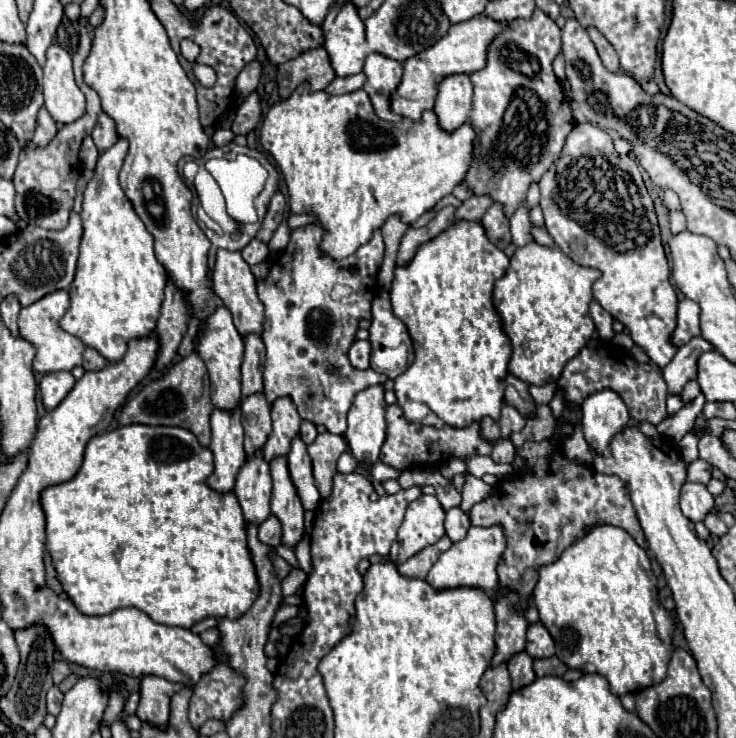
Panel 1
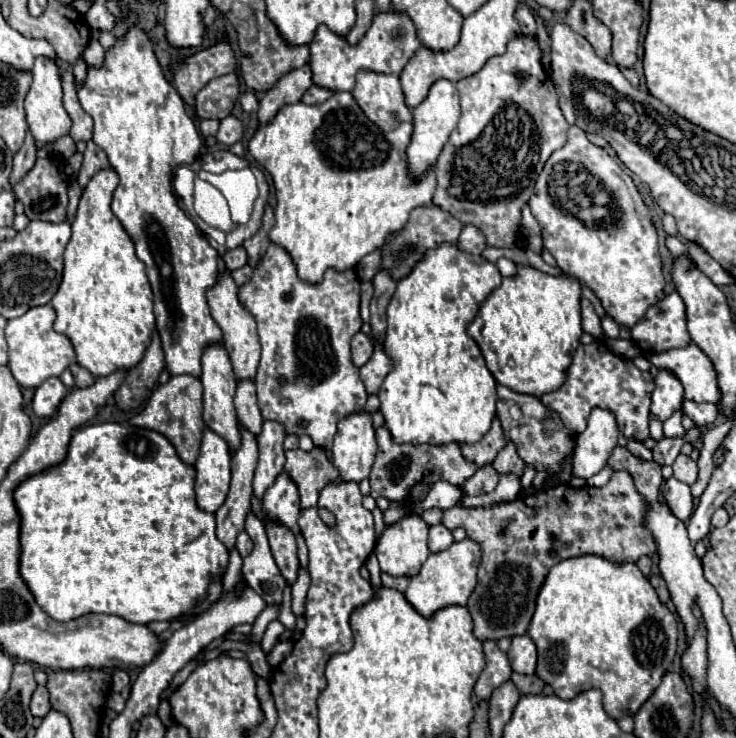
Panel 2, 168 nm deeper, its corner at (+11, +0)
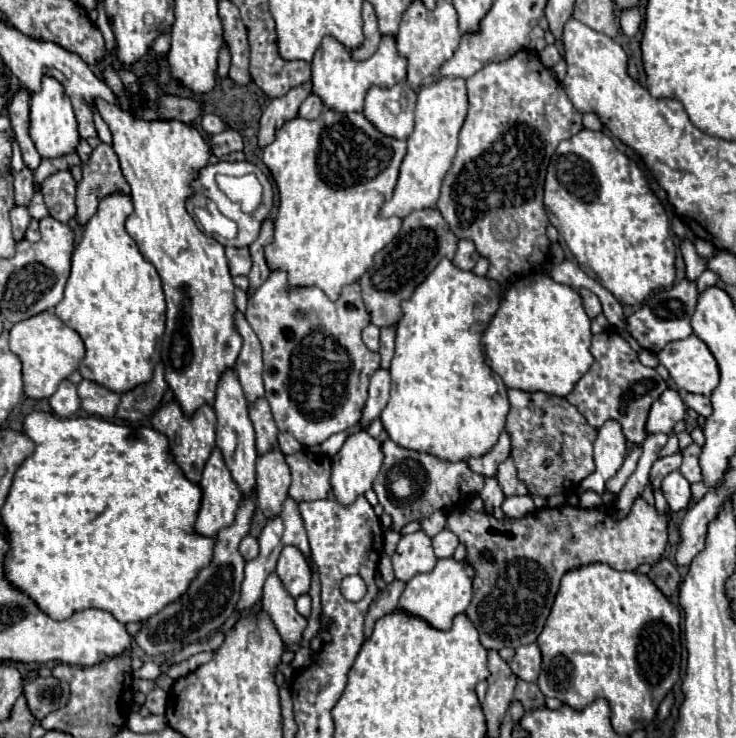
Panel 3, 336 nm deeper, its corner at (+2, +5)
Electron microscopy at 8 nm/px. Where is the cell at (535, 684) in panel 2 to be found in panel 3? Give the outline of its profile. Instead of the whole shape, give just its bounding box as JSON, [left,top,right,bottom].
[514,680,544,712]

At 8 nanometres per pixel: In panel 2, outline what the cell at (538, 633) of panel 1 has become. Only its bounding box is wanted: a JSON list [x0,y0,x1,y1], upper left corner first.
[507,635,537,675]

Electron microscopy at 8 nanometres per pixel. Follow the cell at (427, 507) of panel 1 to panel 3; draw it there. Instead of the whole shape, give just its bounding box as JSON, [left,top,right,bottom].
[392,530,436,582]

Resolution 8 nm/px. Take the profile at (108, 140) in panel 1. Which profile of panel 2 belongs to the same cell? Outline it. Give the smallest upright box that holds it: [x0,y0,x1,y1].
[77,141,109,187]

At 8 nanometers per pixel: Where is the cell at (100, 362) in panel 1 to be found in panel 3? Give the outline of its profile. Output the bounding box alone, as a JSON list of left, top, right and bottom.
[78,380,120,418]

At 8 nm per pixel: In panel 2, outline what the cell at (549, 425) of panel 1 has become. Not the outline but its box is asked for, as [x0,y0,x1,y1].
[493,443,525,477]

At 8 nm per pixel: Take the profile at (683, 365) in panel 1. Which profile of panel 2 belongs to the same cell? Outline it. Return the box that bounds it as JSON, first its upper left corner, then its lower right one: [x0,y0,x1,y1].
[651,369,683,421]

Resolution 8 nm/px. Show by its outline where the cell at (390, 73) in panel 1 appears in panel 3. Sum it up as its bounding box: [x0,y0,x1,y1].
[364,82,416,140]

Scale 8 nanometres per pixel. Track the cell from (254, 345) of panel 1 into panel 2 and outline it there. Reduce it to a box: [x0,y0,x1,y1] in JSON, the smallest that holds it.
[235,379,263,435]

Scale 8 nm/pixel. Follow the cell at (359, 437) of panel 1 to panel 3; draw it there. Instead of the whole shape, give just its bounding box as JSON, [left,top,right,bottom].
[330,432,382,506]

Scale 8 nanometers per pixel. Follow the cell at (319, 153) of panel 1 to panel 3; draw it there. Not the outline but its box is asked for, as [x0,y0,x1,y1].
[264,110,406,300]

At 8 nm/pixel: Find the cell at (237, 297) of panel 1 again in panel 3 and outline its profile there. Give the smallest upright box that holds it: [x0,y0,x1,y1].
[236,312,264,404]

